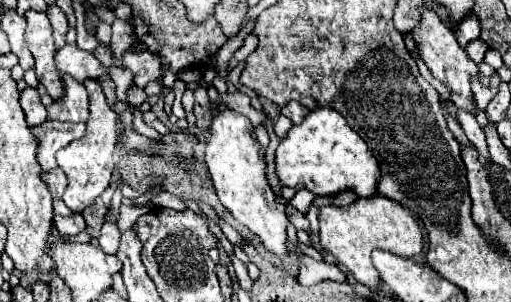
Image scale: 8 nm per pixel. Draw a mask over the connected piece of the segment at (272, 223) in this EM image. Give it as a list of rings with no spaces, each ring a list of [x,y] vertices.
[[[223,108],[213,118],[211,138],[207,140],[205,164],[213,178],[219,202],[233,214],[233,218],[249,228],[251,234],[259,236],[265,250],[281,258],[289,252],[287,246],[287,214],[285,206],[277,200],[267,180],[267,162],[261,144],[253,138],[253,126],[247,116]]]

